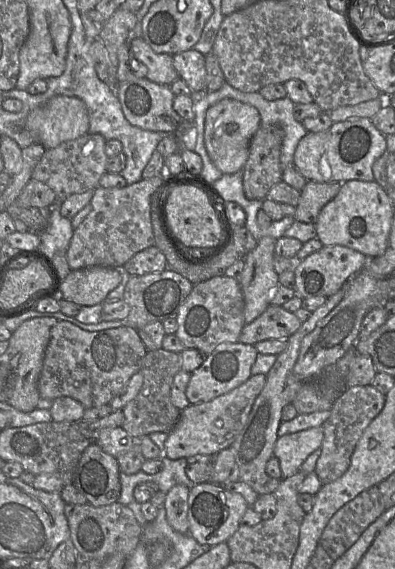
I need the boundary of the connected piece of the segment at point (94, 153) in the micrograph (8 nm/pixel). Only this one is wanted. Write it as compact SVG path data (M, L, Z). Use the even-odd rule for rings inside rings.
M88 133L58 147L46 149L33 169L32 178L51 188L60 200L72 194L94 191L99 187L101 177L107 173L107 141L101 134Z

